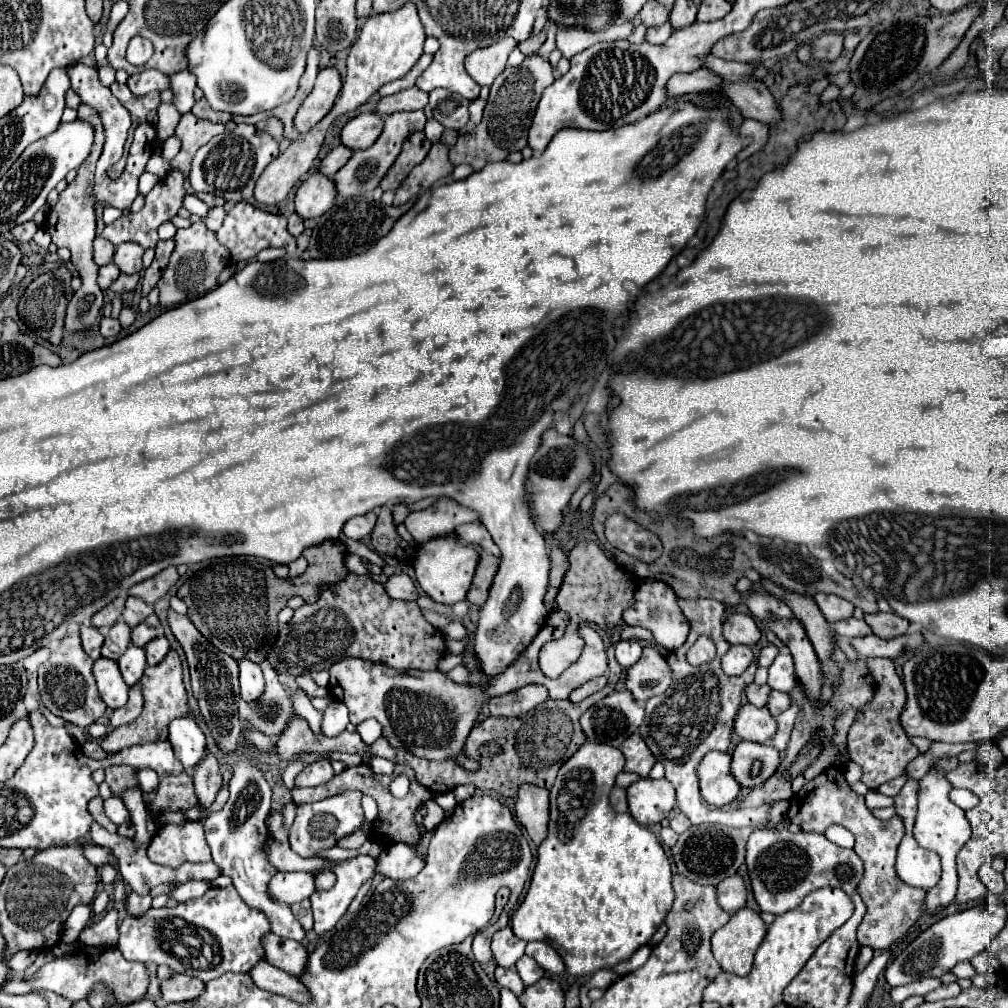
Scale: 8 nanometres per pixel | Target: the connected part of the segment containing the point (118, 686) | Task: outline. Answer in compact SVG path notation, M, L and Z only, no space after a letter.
M105 657L97 659L93 663L93 675L95 675L95 681L97 681L99 695L107 703L107 707L117 709L117 707L123 707L127 703L129 687L123 681L121 671L119 671L115 661L105 659Z

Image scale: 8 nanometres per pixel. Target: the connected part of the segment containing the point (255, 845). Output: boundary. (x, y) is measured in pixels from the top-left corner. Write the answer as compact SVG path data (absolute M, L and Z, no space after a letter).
M241 749L243 759L235 765L233 779L229 781L229 799L223 805L221 811L211 813L203 827L205 837L213 853L213 863L219 867L221 875L229 875L233 879L233 887L241 895L241 899L259 911L263 911L271 923L271 931L285 939L301 941L305 937L305 929L291 913L291 907L285 903L279 903L271 899L267 883L277 873L277 869L269 863L265 849L265 843L269 839L269 829L265 825L265 819L271 813L271 787L267 785L259 761L249 753L249 749Z

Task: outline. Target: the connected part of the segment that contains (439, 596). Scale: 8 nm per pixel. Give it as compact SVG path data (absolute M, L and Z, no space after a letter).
M435 537L419 547L415 557L415 577L421 589L435 603L455 605L457 601L463 601L467 597L477 563L479 563L479 553L471 549L467 543L453 537Z

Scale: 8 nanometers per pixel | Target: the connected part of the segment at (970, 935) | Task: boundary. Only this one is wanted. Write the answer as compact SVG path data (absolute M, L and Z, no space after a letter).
M989 901L985 905L977 905L965 911L957 911L933 923L929 929L919 933L885 969L885 979L891 987L911 983L923 977L941 977L949 973L957 963L971 961L977 953L985 951L991 945L991 939L999 935L999 931L1007 923L1007 909L1001 903Z

